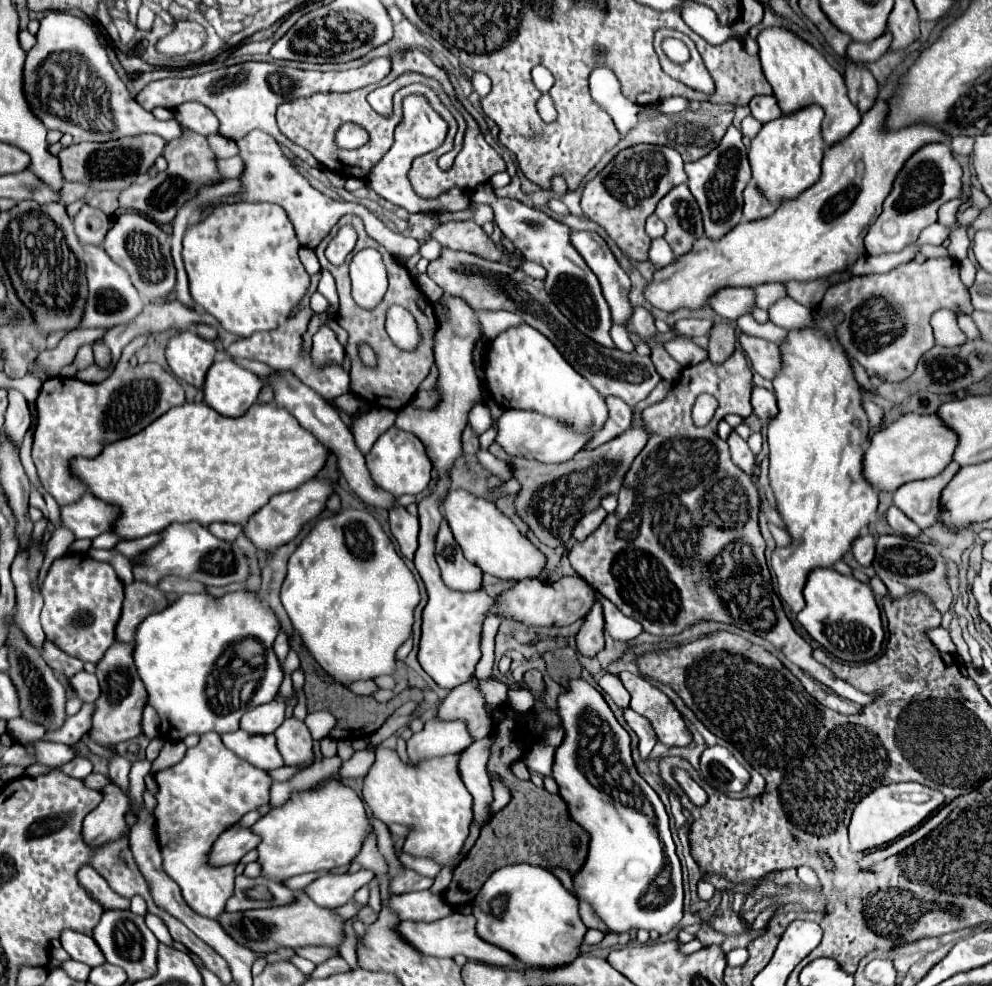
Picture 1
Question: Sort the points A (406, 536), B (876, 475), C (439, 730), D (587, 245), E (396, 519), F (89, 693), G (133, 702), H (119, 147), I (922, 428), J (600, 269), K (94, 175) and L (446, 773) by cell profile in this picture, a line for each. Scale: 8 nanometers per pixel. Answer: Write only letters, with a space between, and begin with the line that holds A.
A E
B I
C
D J
F
G
H K
L

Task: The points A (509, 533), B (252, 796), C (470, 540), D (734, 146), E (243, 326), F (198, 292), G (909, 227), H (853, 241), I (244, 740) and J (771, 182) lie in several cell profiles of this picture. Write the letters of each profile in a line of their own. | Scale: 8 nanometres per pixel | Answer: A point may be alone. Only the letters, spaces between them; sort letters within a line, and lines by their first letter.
A C
B
D
E F
G
H
I
J

